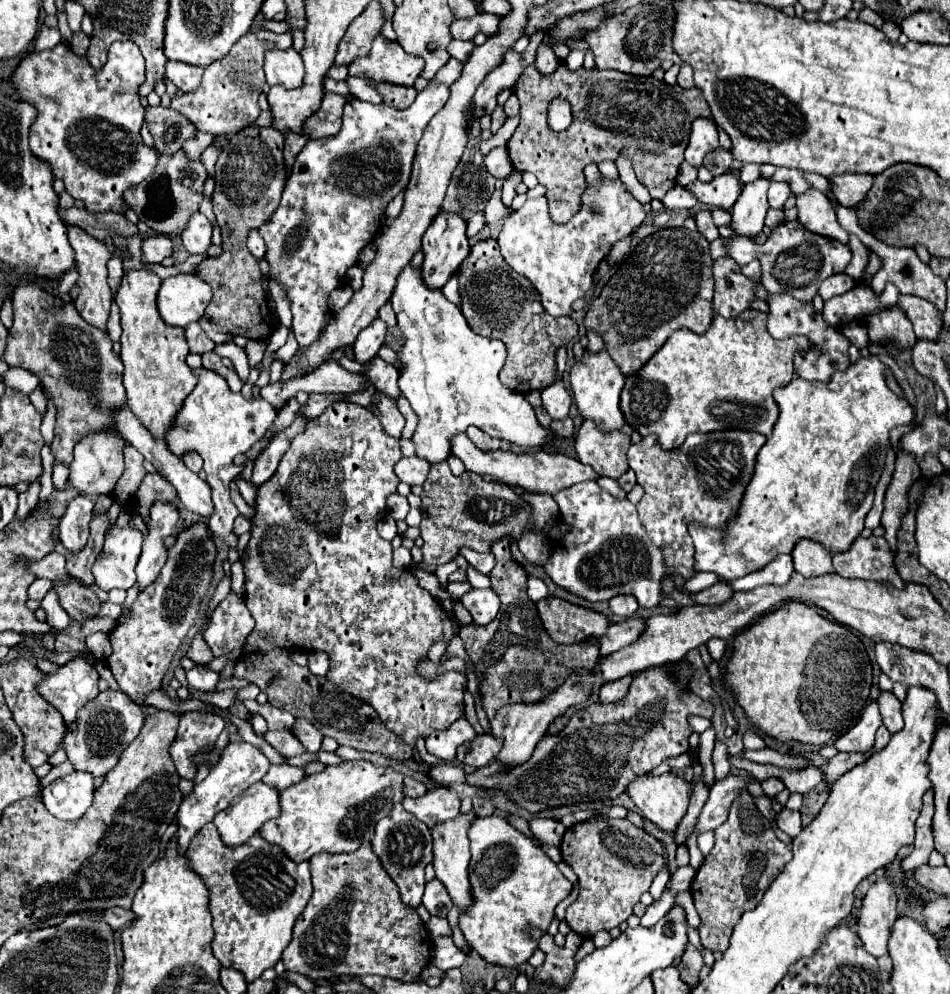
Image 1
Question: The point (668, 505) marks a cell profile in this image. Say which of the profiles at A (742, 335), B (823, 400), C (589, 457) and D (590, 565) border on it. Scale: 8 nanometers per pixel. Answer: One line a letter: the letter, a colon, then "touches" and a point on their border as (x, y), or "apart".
A: touches (702, 432)
B: touches (730, 520)
C: touches (626, 457)
D: touches (650, 539)

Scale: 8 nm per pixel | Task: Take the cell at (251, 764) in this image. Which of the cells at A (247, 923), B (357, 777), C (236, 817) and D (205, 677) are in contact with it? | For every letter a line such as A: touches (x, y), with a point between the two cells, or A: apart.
A: touches (196, 833)
B: apart
C: touches (233, 799)
D: apart

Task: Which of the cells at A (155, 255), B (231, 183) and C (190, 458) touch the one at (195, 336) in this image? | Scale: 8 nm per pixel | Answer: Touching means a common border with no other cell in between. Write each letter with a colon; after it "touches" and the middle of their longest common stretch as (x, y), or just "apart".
A: apart
B: touches (206, 333)
C: apart

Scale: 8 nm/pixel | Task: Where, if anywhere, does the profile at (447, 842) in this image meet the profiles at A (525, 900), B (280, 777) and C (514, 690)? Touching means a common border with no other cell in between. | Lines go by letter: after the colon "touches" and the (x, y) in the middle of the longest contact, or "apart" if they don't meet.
A: touches (468, 867)
B: apart
C: apart

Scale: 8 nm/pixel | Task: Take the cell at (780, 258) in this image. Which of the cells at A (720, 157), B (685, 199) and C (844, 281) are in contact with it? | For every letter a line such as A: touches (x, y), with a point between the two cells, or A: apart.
A: apart
B: apart
C: touches (828, 277)

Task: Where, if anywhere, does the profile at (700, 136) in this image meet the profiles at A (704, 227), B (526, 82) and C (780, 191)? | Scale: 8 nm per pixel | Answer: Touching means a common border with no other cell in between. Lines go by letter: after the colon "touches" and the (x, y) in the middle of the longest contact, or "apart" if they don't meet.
A: apart
B: touches (690, 133)
C: apart

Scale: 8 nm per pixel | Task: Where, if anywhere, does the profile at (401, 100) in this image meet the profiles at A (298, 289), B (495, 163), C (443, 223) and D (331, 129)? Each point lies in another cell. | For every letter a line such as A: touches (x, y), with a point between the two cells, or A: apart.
A: touches (400, 109)
B: apart
C: apart
D: apart

